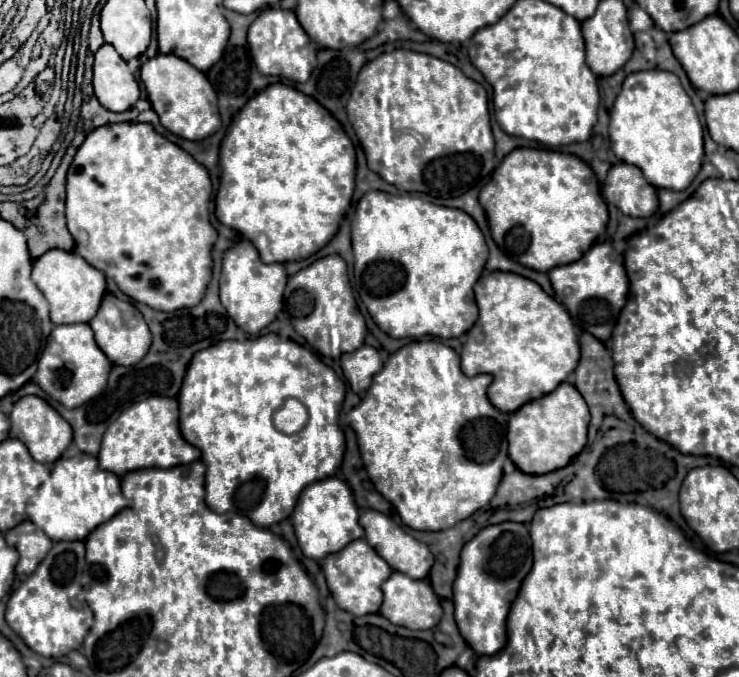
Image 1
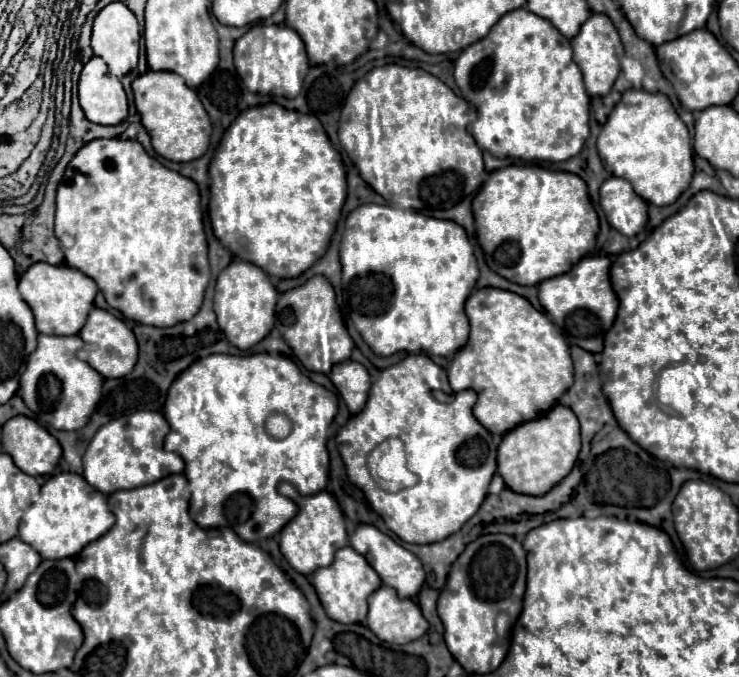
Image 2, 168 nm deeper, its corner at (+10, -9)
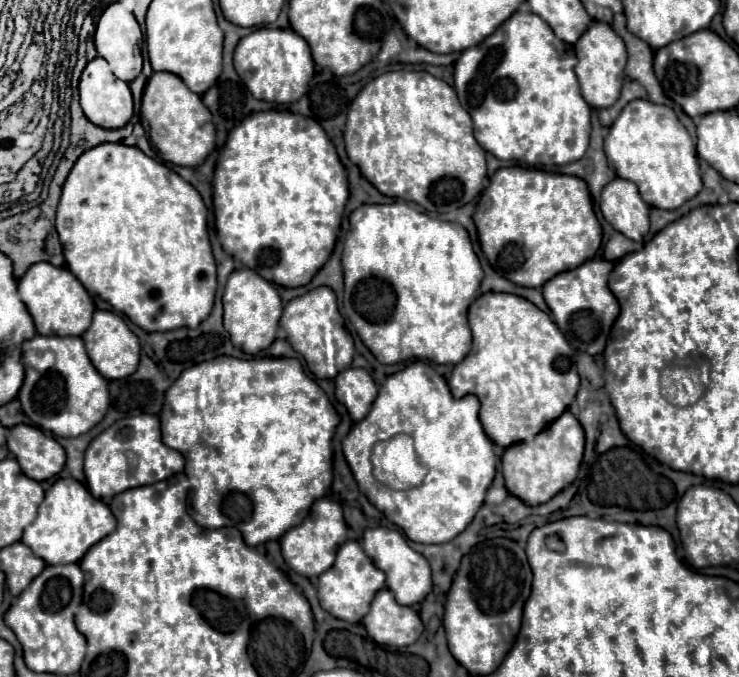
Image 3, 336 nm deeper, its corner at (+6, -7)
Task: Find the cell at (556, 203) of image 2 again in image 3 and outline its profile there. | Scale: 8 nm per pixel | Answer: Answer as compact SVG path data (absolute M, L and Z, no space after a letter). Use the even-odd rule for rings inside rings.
M525 166L501 168L491 176L489 186L483 190L473 220L479 232L481 250L495 272L527 288L539 288L555 274L577 268L577 264L591 260L601 246L601 226L593 210L589 186L579 176L555 174Z

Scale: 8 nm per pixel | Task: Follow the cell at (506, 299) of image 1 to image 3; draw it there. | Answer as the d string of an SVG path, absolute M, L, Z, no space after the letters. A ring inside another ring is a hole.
M487 292L469 306L469 326L473 332L473 348L463 362L453 368L449 388L457 398L467 394L475 394L479 398L479 420L495 444L507 448L515 442L529 440L567 410L579 390L575 350L545 312L521 296Z

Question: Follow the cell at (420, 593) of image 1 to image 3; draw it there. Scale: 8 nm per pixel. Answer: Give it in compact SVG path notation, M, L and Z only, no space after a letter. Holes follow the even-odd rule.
M387 588L373 598L371 610L363 618L363 626L377 644L397 648L413 644L423 632L419 614L411 606L397 604L393 592Z

